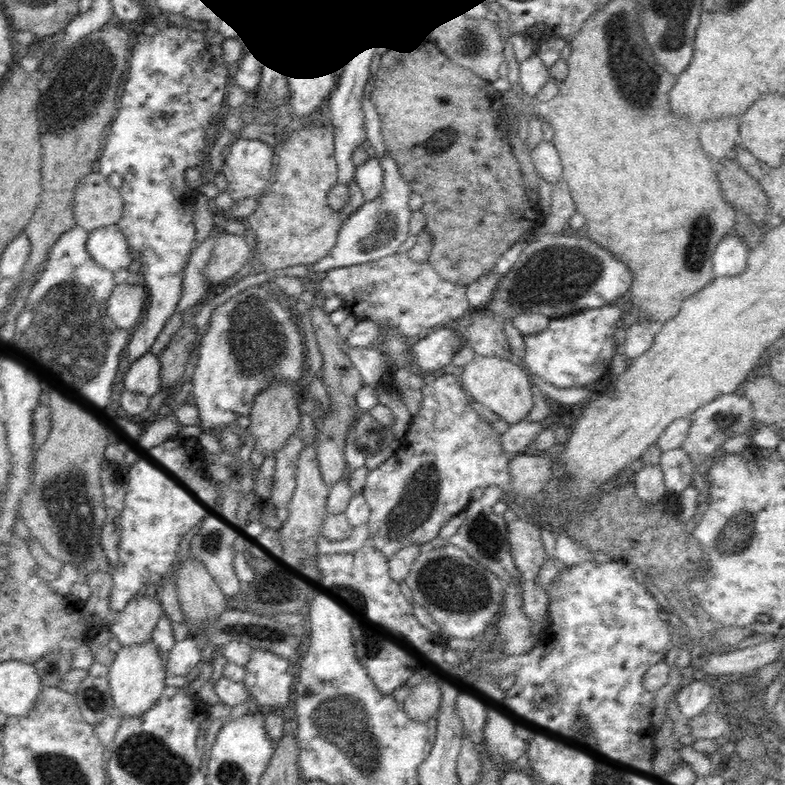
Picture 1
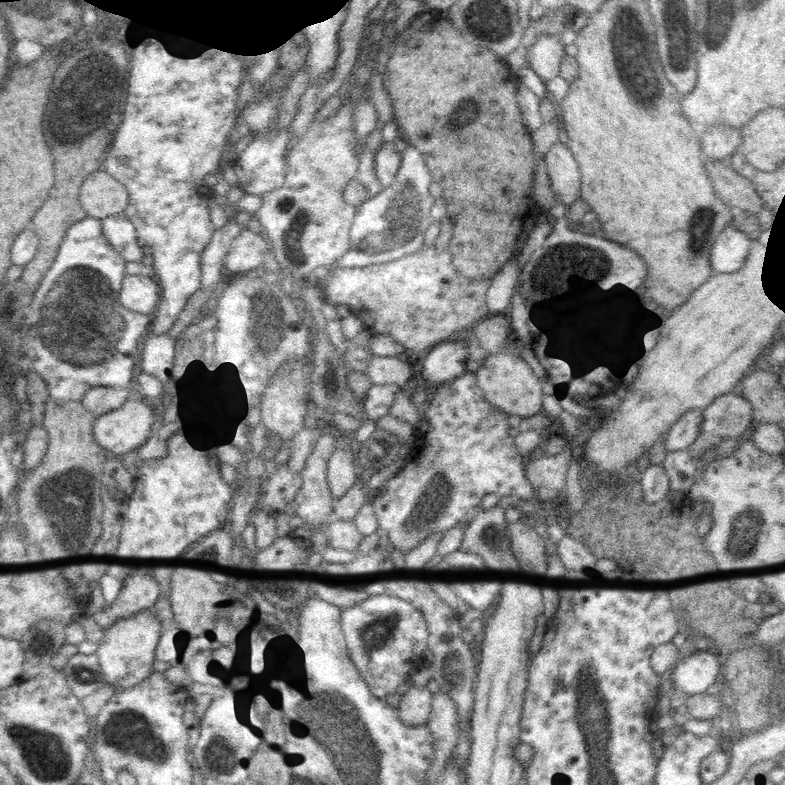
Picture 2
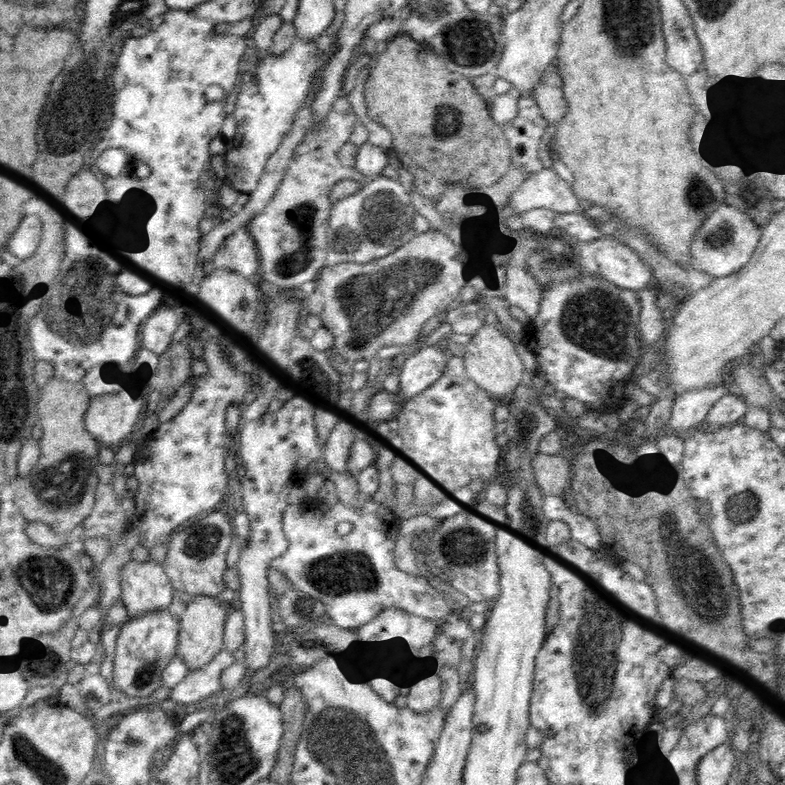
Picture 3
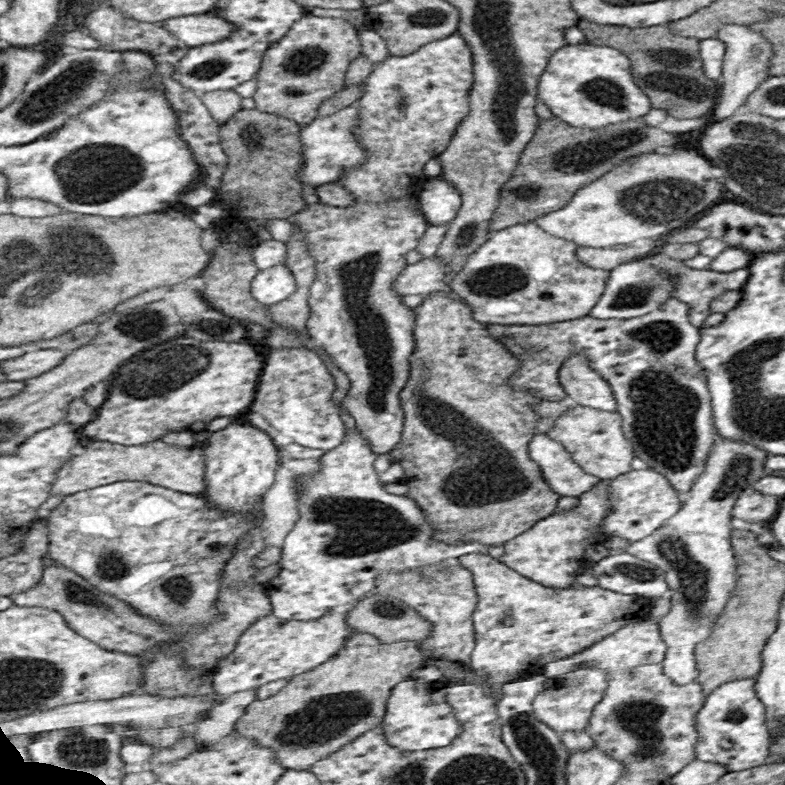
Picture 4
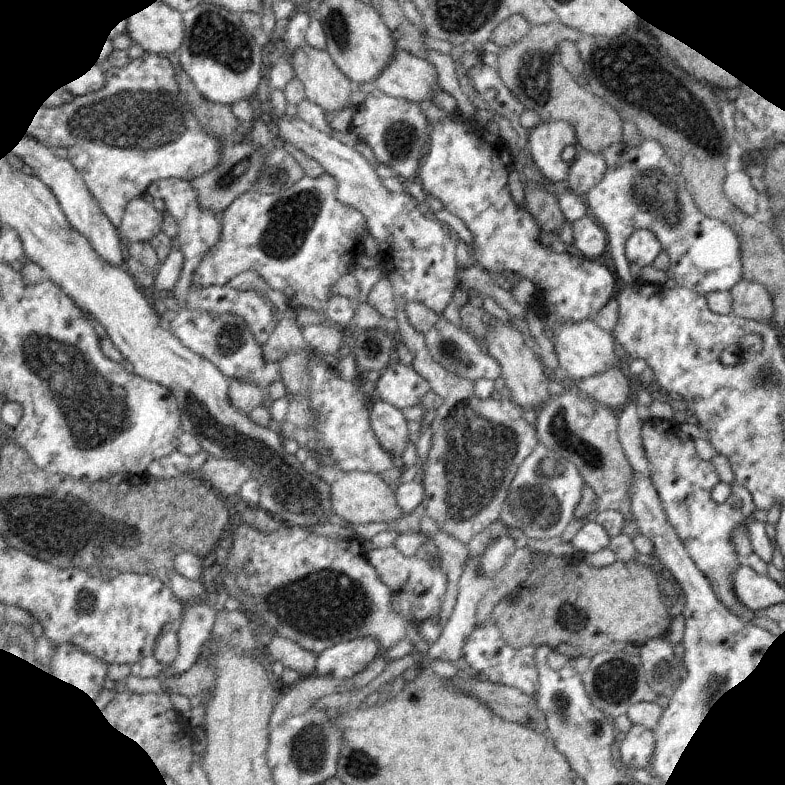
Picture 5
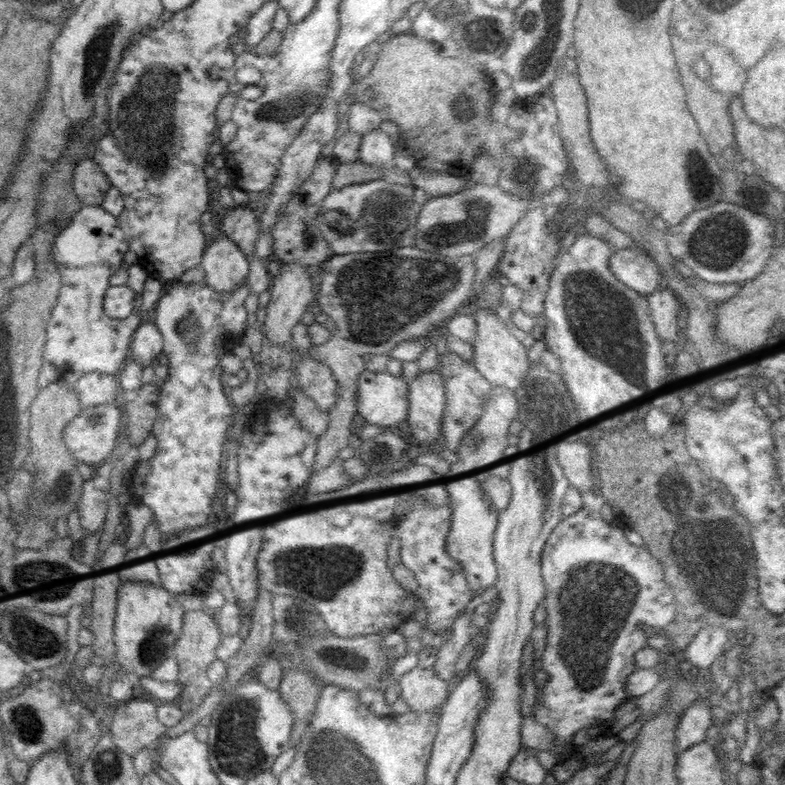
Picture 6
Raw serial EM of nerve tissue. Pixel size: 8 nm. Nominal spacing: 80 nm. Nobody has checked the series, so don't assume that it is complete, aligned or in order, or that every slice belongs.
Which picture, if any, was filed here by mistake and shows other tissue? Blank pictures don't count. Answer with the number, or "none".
4

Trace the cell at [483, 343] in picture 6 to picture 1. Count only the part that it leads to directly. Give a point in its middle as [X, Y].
[500, 383]

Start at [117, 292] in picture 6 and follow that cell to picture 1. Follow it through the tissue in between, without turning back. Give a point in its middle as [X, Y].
[126, 304]

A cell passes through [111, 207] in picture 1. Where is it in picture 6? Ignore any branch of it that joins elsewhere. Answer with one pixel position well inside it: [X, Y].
[92, 185]

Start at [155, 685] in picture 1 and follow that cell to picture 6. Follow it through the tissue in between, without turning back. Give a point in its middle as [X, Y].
[149, 617]

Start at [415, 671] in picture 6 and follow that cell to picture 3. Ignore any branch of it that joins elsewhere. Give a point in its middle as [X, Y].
[425, 691]

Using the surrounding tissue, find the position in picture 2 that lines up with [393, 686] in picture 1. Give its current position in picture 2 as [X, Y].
[384, 693]

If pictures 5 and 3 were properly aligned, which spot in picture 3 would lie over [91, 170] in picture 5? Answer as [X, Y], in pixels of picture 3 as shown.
[420, 760]

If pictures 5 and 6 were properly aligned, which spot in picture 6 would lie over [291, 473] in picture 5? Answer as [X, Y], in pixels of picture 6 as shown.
[536, 436]

